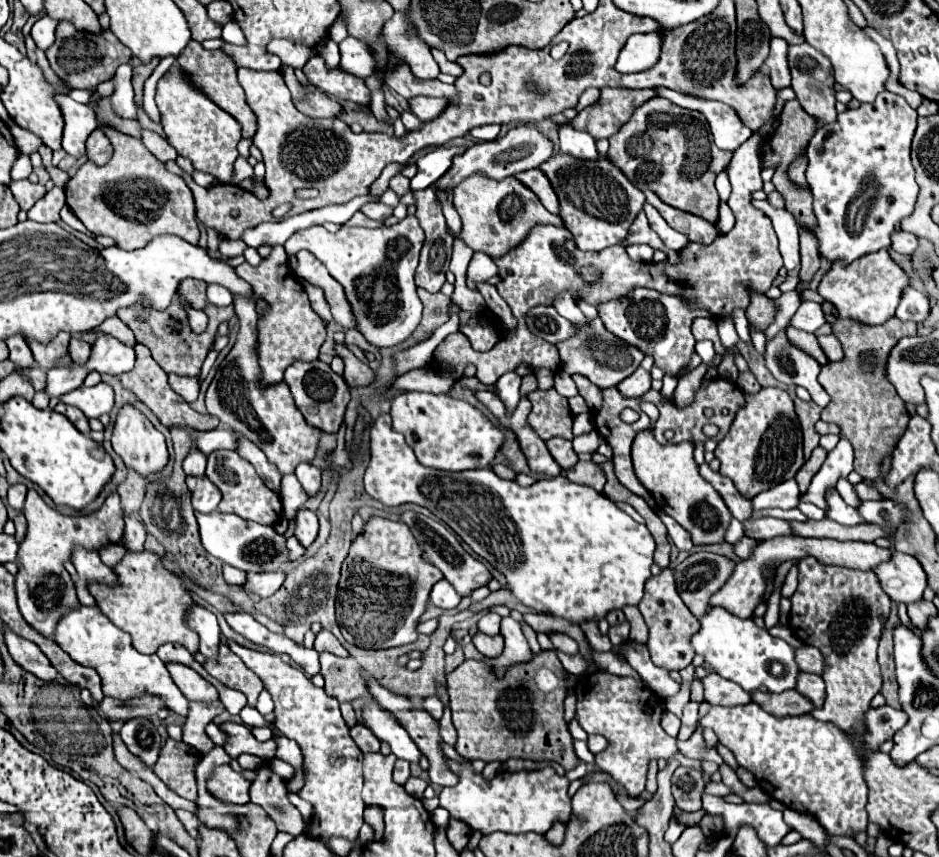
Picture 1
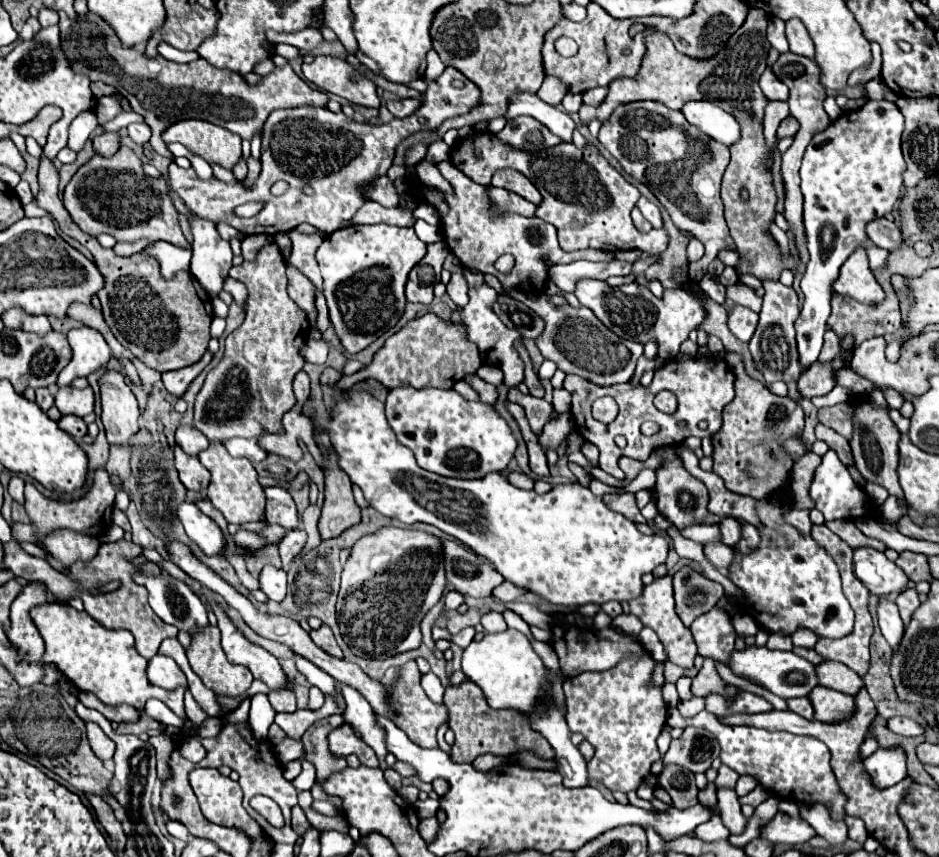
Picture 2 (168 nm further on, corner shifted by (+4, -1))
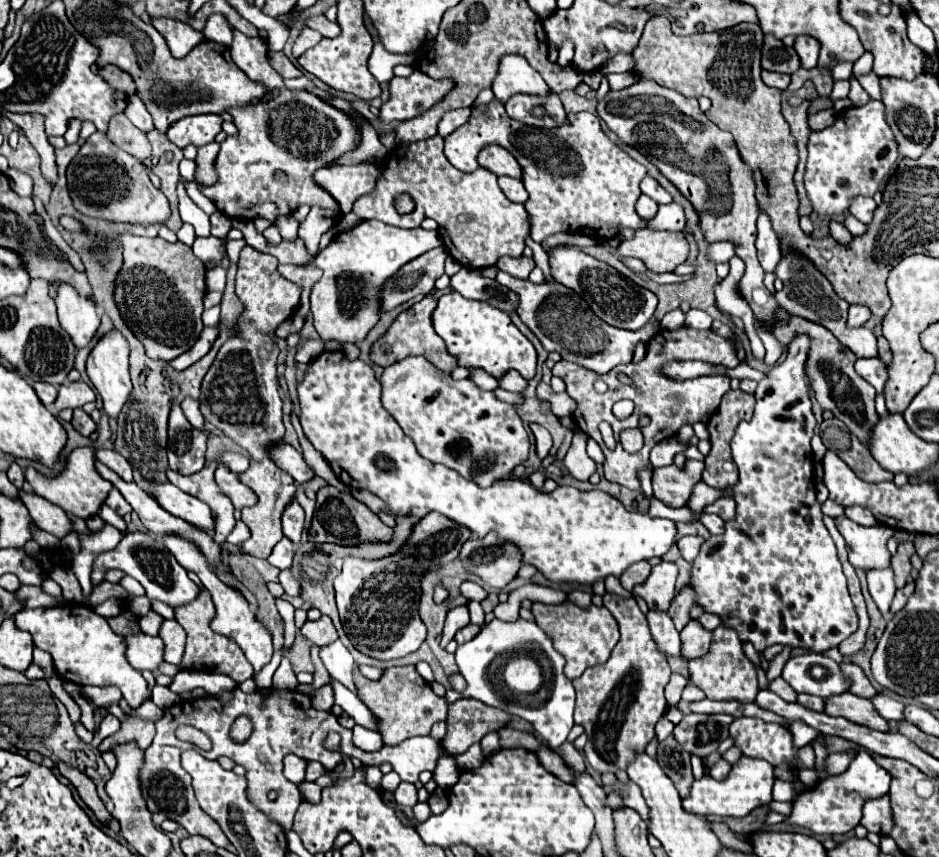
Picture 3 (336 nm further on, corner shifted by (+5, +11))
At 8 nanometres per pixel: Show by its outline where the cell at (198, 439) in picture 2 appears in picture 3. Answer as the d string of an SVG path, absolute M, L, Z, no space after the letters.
M185 398L183 402L181 402L181 408L183 408L183 412L185 412L185 416L189 418L189 422L195 426L195 428L203 428L203 422L205 422L205 418L203 418L203 414L201 414L201 410L199 410L199 400L195 400L195 398Z

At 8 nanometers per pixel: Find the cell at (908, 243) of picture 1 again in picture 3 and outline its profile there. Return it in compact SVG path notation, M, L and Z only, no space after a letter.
M857 196L851 200L851 206L849 206L849 212L861 220L863 224L869 224L871 218L873 218L873 212L875 212L875 200L869 198L869 196Z

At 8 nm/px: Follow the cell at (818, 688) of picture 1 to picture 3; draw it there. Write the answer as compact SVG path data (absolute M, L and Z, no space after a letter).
M851 692L847 694L839 694L835 698L829 698L825 702L825 712L829 716L841 716L847 718L855 724L867 726L871 730L879 730L879 732L889 732L889 724L885 718L879 716L879 712L875 710L875 706L871 704L871 700L867 698L859 698Z

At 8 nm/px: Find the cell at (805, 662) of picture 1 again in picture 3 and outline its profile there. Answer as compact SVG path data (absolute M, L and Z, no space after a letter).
M843 662L843 674L847 674L847 678L851 678L851 692L855 692L861 698L873 698L877 694L877 690L871 686L871 682L867 680L867 676L863 674L863 670L853 664L853 662Z

